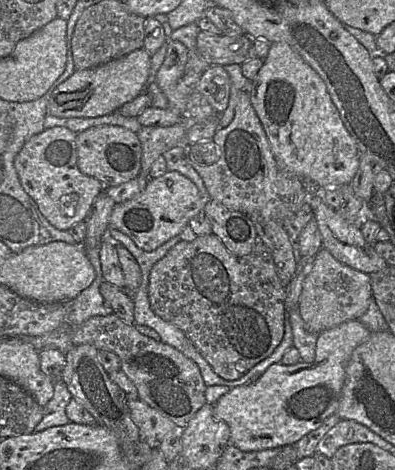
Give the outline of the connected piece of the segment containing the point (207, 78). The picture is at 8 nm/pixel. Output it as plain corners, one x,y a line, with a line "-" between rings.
210,65
200,76
195,88
220,115
228,106
230,79
221,65

